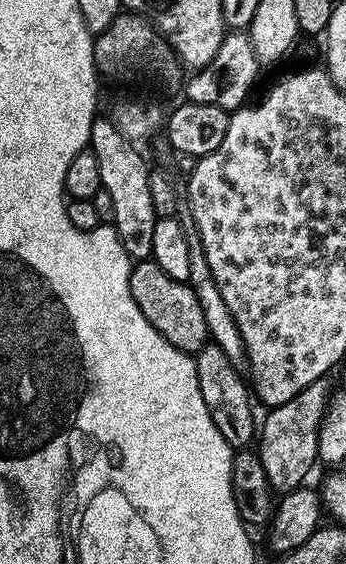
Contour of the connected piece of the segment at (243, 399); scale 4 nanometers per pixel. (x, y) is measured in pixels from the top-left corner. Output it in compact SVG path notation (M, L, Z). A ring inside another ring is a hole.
M214 343L203 345L201 351L194 354L193 360L197 371L197 387L201 387L201 399L205 399L205 407L209 407L209 415L217 431L225 435L232 450L246 450L257 437L257 417L255 421L255 409L251 406L253 393L248 382L245 377L243 382L239 374L242 372L233 363L229 363L229 355L225 355L225 351L221 351L221 347Z

